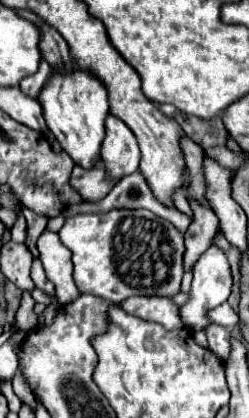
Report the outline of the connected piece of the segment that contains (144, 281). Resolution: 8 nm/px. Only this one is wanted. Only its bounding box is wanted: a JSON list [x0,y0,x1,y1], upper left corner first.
[59,209,185,303]

